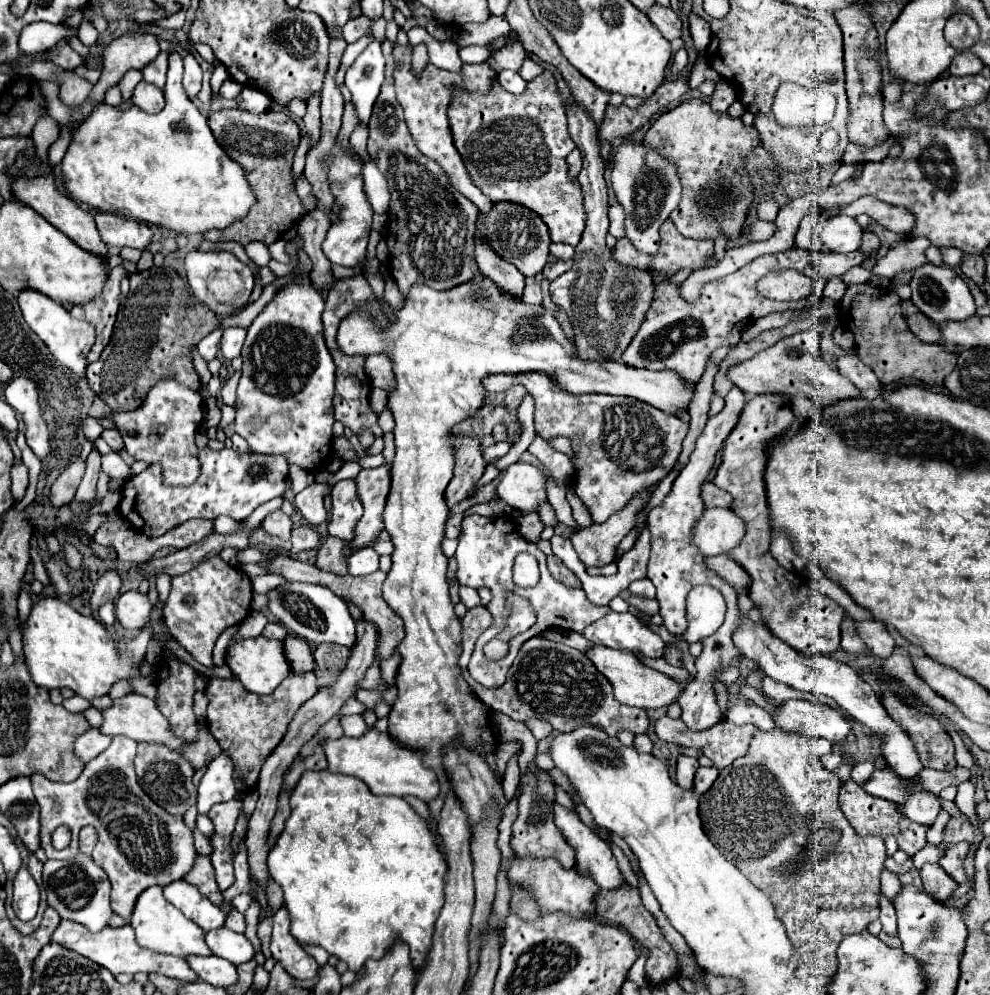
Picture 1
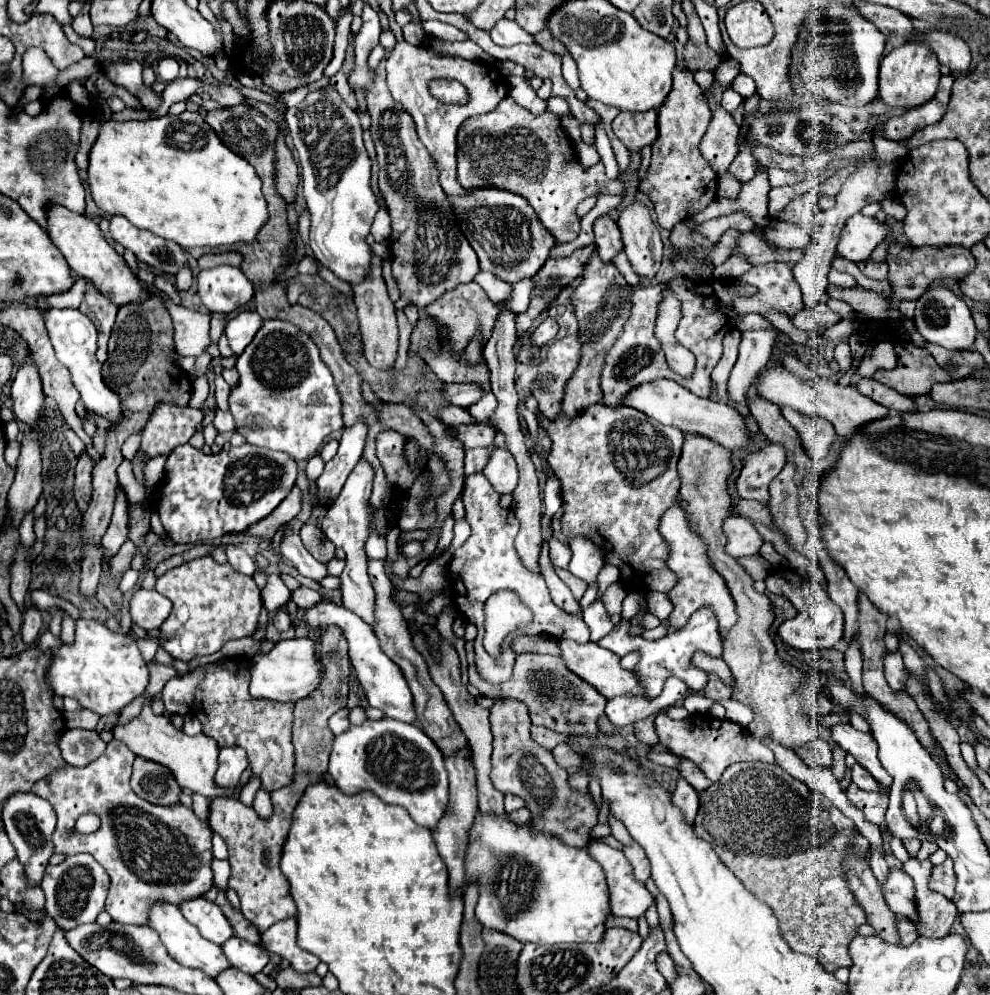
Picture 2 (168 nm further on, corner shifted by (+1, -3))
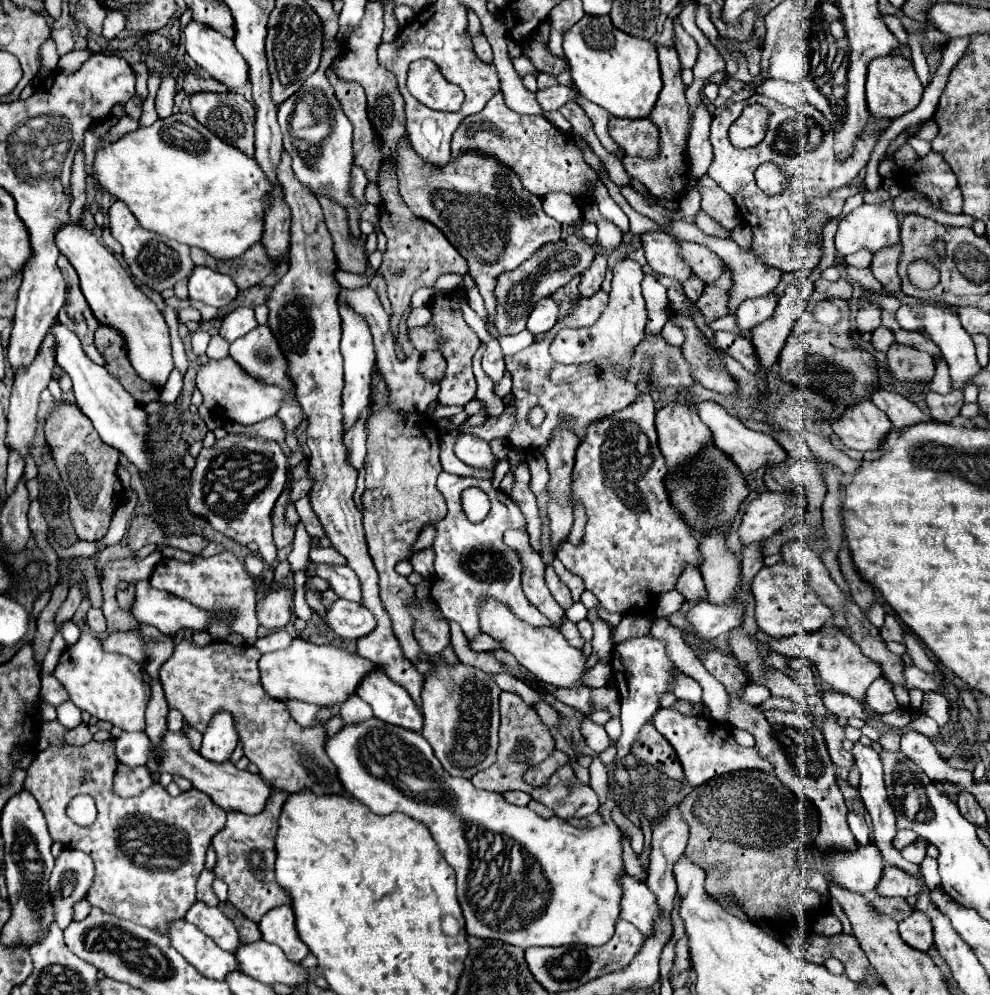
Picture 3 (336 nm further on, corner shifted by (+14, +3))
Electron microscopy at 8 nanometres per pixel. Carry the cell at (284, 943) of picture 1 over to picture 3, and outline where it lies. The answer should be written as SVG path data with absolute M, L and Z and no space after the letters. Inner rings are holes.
M282 905L280 909L268 911L258 925L260 925L262 937L268 943L278 945L288 959L300 963L306 957L308 947L304 945L304 941L300 941L300 935L296 933L294 913L290 905Z

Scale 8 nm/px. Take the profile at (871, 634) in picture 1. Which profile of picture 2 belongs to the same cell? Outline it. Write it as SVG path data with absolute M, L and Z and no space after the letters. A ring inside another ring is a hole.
M900 651L885 653L883 659L883 667L885 667L885 677L887 683L897 691L897 689L905 689L905 679L907 679L907 671L903 665L903 657Z

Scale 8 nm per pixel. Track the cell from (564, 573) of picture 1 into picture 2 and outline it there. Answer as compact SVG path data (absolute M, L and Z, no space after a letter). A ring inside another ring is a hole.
M555 569L555 573L557 573L557 577L573 591L573 597L579 601L581 597L583 597L583 593L585 593L585 589L587 589L587 583L583 581L583 579L579 579L579 577L575 577L575 575L571 575L567 569Z

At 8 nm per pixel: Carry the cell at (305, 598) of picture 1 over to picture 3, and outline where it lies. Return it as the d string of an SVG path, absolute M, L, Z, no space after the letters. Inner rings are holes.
M376 669L374 673L370 673L360 683L358 697L374 709L374 715L380 721L392 723L404 729L412 729L412 731L422 729L420 709L416 707L412 697L406 693L406 689L390 681L384 671Z

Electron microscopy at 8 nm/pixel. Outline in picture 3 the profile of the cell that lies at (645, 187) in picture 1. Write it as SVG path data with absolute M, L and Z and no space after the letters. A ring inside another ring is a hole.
M622 259L614 267L614 279L612 279L612 293L610 303L602 317L586 329L560 329L550 345L550 353L554 361L564 365L584 365L594 363L598 359L608 359L612 369L616 369L618 377L626 377L630 369L630 355L634 353L636 345L644 339L644 327L646 327L646 303L640 291L640 281L644 277L642 267L636 261Z

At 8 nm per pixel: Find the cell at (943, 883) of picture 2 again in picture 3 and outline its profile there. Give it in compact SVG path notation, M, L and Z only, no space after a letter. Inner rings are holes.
M886 865L884 867L884 877L880 879L880 885L876 885L876 893L880 897L902 897L908 899L914 893L920 891L920 883L922 883L922 875L912 877L896 867Z

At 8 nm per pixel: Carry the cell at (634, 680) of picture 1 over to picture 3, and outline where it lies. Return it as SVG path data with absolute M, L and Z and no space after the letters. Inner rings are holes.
M488 599L480 603L480 631L498 641L500 643L498 649L512 653L512 657L516 657L516 661L522 667L526 667L532 675L536 675L540 681L556 687L582 685L582 675L586 673L584 671L586 659L582 657L580 649L568 645L568 641L558 629L528 625L526 621L520 621L504 603Z

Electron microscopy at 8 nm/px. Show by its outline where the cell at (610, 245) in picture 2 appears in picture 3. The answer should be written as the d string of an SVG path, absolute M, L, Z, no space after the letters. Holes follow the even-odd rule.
M596 255L592 267L582 275L582 281L578 285L580 289L580 297L588 299L592 295L596 295L600 291L600 285L604 281L604 275L606 275L606 255Z

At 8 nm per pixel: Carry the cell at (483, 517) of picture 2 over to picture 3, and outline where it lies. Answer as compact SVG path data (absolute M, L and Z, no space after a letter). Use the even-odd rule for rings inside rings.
M442 471L438 475L436 487L446 499L448 513L440 523L432 523L434 527L434 579L432 579L432 597L434 603L440 607L446 619L460 623L462 631L468 639L480 633L478 629L478 603L484 597L494 597L506 605L510 605L512 613L530 625L552 625L526 597L520 587L520 555L516 549L504 545L502 535L508 529L526 531L526 519L520 507L500 489L494 489L490 481L474 479L474 477L458 477L452 473ZM468 487L482 489L490 501L492 509L482 523L470 523L462 511L460 495ZM500 571L500 573L498 573Z

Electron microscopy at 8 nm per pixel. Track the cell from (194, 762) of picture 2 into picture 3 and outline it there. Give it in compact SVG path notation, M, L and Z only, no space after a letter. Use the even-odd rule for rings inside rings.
M168 731L164 735L164 743L160 749L152 749L152 759L148 761L146 765L150 771L158 771L158 773L180 773L184 775L186 779L190 779L190 783L198 789L198 791L204 791L206 795L212 797L212 801L216 805L220 805L222 809L226 811L242 811L242 813L250 813L250 815L256 815L256 813L262 813L264 811L264 805L268 801L268 797L272 795L272 785L268 785L268 781L264 781L260 775L252 775L248 771L240 771L236 769L236 765L232 765L230 761L226 763L212 763L212 761L206 761L200 753L196 753L192 747L190 747L190 741L188 737L184 737L182 733L172 733Z

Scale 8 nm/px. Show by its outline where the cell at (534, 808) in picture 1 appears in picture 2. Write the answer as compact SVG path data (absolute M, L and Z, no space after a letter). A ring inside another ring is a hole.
M497 699L493 709L491 709L491 731L493 731L493 771L491 771L491 781L493 785L503 791L503 793L513 793L521 799L525 799L525 807L531 811L531 819L529 825L533 827L533 831L545 831L545 835L557 835L557 839L561 839L561 843L571 845L571 847L585 847L589 841L589 831L591 827L597 825L597 807L593 803L591 797L581 795L577 791L573 791L567 783L567 771L561 769L553 757L551 751L543 749L541 745L537 745L531 739L529 733L531 727L531 719L527 713L525 703L517 701L517 699Z

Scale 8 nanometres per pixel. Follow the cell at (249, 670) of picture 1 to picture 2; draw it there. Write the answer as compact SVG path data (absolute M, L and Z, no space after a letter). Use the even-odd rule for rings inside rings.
M309 637L303 639L283 639L273 645L269 653L257 653L249 659L251 685L249 693L257 699L273 699L273 701L297 701L309 695L319 681L319 661L315 661L313 641Z

